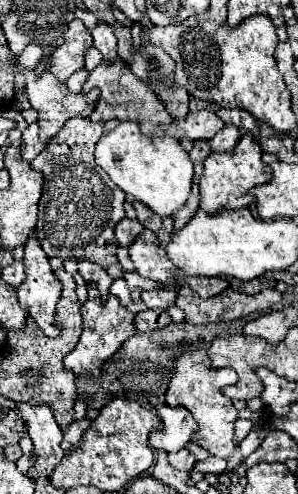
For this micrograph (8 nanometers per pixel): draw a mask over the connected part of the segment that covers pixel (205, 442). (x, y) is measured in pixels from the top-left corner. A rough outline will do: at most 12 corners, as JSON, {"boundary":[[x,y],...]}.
{"boundary":[[206,350],[172,358],[166,390],[198,424],[194,442],[218,458],[234,450],[232,400],[238,380],[212,368]]}

